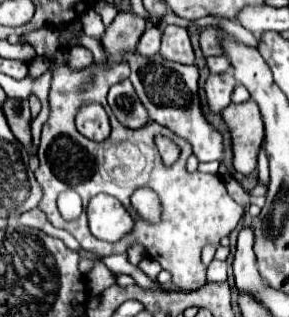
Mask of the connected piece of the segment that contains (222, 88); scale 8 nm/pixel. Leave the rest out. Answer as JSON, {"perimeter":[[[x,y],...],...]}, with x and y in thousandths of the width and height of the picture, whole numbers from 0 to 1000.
{"perimeter":[[[765,230],[765,237],[723,237],[709,256],[709,300],[716,300],[716,331],[730,356],[758,356],[772,338],[799,325],[799,293],[813,281],[813,249],[799,230]]]}

